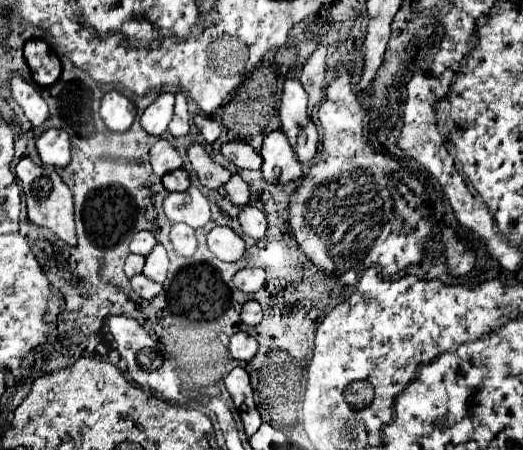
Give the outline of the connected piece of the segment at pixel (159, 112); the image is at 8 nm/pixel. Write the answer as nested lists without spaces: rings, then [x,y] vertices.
[[[160,93],[142,113],[140,123],[150,135],[162,135],[168,129],[170,117],[174,111],[174,95],[172,93]]]

